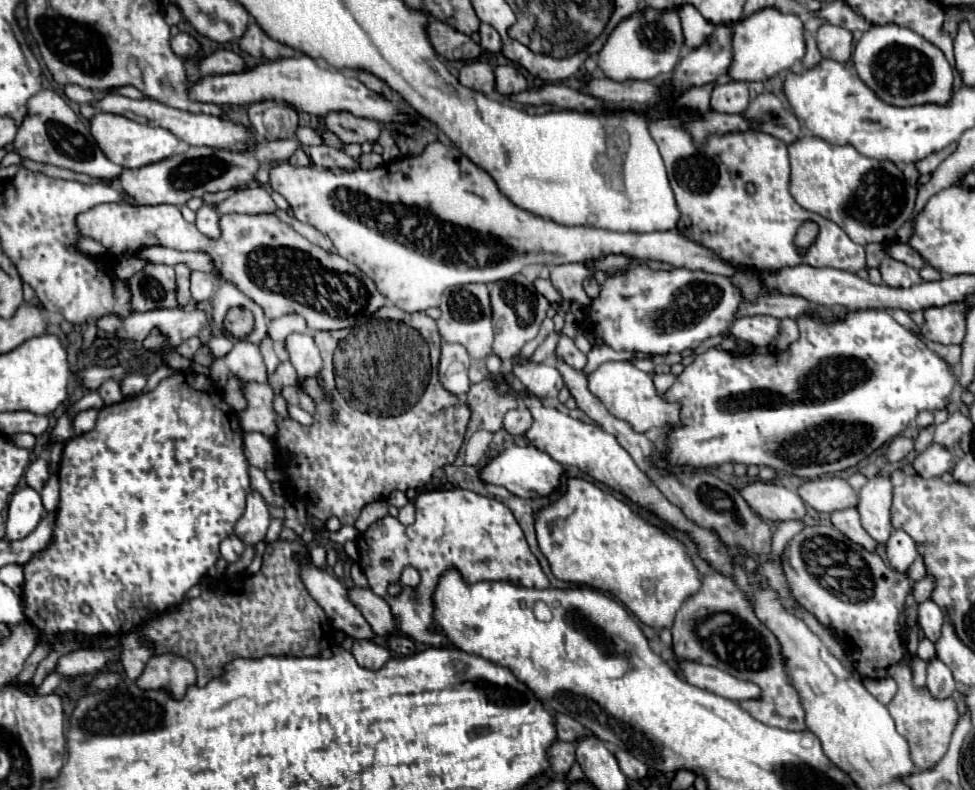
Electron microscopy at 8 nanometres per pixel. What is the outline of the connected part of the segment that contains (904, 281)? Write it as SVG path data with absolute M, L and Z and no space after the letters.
M885 258L883 264L881 264L881 276L883 276L883 282L887 286L893 286L893 288L909 288L913 284L921 284L921 276L919 276L919 270L899 262L899 260L893 260L893 258Z

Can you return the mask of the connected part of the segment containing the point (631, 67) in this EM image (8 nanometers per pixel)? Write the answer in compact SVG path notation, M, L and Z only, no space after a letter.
M653 8L639 10L623 20L607 38L603 50L597 56L597 64L603 74L615 82L625 80L653 80L669 76L679 62L683 48L683 30L677 12L659 12Z

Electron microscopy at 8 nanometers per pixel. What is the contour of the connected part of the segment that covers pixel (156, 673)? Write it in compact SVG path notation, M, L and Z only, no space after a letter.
M175 654L153 656L137 686L143 690L167 690L171 698L181 700L189 686L195 684L195 668L189 660Z

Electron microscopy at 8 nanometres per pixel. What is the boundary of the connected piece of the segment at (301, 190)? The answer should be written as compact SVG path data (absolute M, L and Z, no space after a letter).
M435 140L419 156L407 156L397 162L383 164L375 170L355 172L331 172L317 166L297 168L289 162L271 170L271 188L279 192L291 206L293 216L305 224L315 226L327 234L335 244L339 256L363 270L379 292L393 306L403 312L421 312L431 306L439 306L445 288L469 284L469 282L499 282L519 274L525 266L543 264L591 264L609 254L623 254L631 260L657 260L671 266L683 266L689 270L705 270L713 274L731 276L737 272L731 264L723 262L717 254L705 246L683 238L677 230L649 232L649 234L619 234L591 226L559 226L551 220L539 218L511 204L497 188L495 180L477 164L473 164L453 144Z

